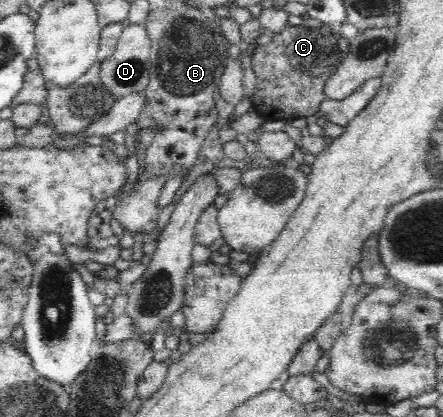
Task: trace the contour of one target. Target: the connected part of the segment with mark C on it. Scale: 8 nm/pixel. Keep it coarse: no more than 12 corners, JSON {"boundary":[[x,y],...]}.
{"boundary":[[321,20],[253,46],[267,121],[317,115],[349,39]]}

